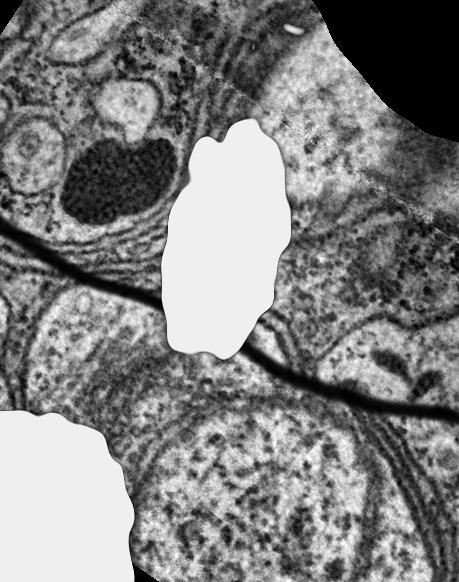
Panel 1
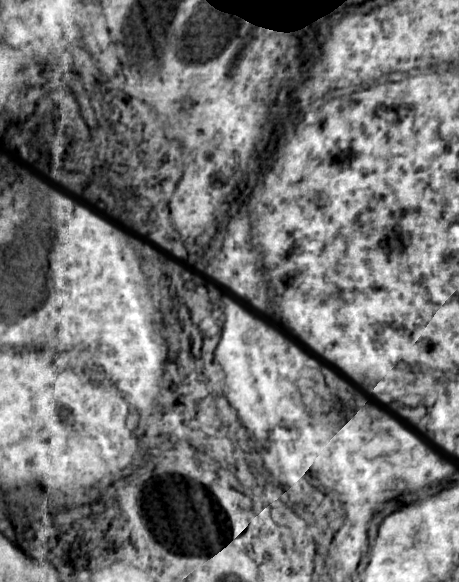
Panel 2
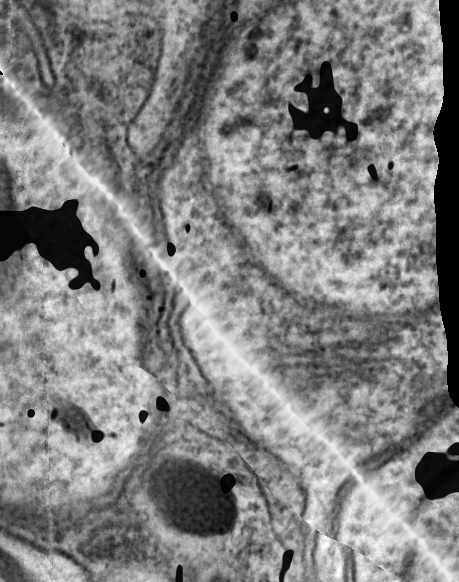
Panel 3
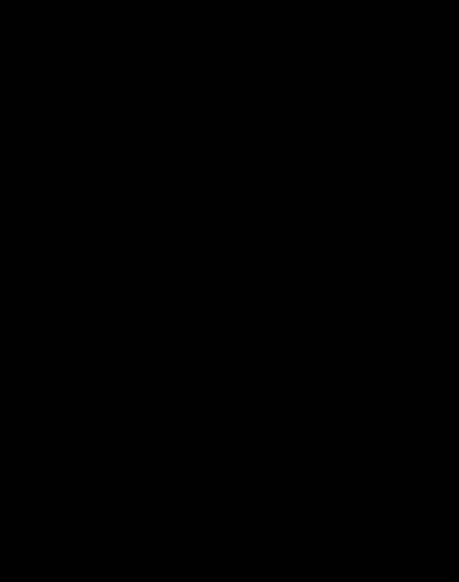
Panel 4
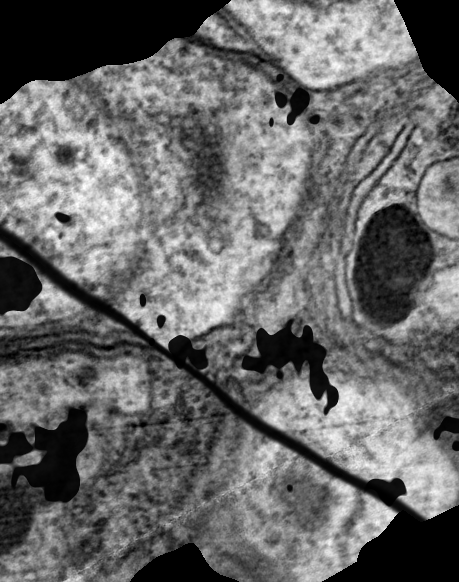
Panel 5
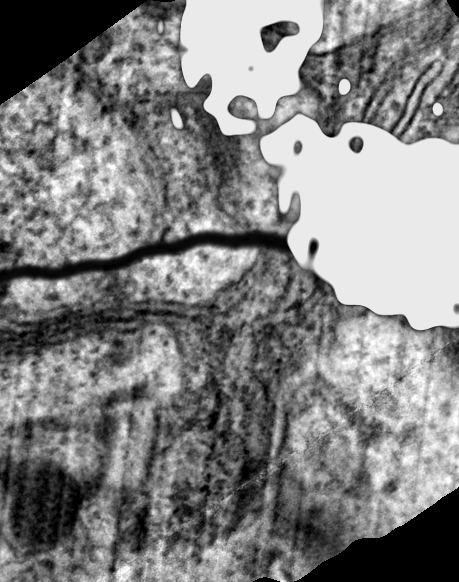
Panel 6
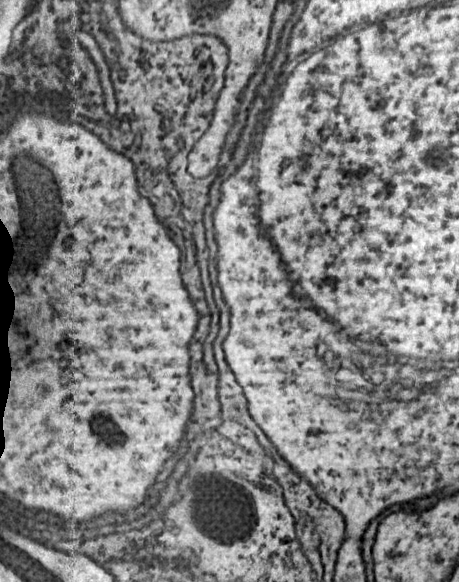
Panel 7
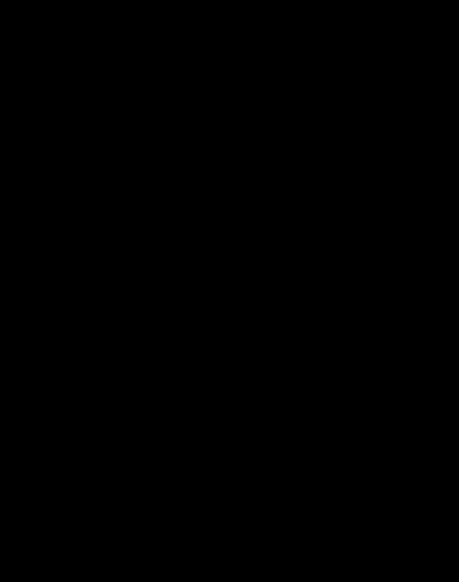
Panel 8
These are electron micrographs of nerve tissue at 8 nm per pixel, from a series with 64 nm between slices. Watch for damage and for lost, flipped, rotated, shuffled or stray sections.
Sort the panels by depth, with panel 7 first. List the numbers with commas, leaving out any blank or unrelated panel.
7, 3, 2, 5, 6, 1

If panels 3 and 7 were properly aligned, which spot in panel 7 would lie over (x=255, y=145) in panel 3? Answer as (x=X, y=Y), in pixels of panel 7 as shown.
(x=314, y=179)

